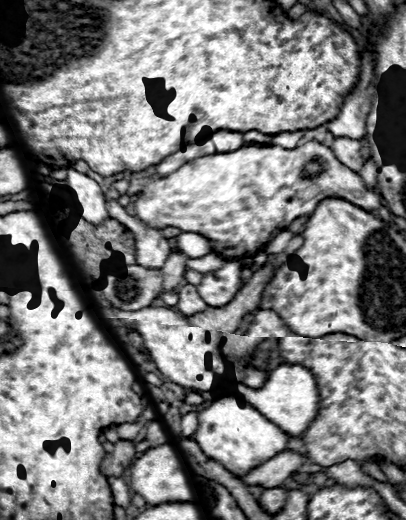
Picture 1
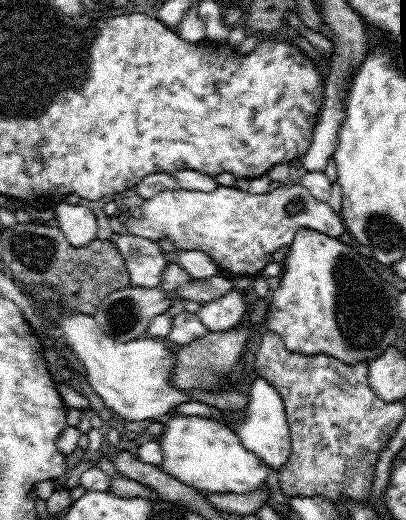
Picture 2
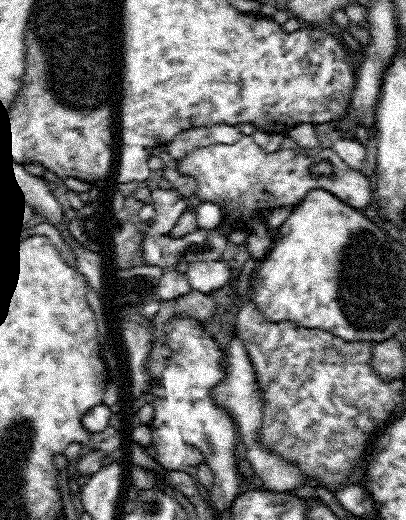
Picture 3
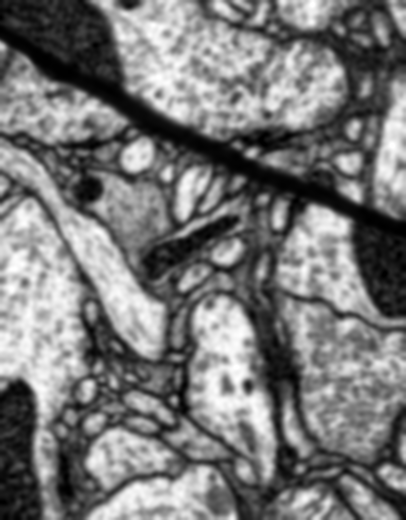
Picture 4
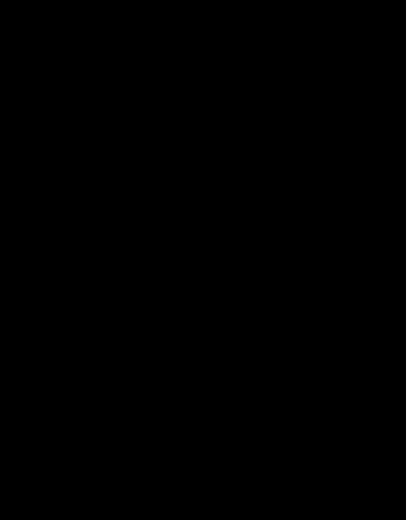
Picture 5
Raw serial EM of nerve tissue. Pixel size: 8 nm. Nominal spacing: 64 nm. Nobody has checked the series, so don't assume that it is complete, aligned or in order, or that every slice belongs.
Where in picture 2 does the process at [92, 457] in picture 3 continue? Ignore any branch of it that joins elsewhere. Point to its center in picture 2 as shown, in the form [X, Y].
[59, 502]

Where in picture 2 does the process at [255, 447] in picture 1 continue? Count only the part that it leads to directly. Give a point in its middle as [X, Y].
[205, 455]

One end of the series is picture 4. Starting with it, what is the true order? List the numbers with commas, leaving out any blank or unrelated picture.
4, 3, 2, 1

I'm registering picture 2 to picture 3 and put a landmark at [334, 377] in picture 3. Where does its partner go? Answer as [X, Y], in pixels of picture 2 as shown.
[342, 400]

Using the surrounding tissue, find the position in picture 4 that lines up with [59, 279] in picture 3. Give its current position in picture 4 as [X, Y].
[45, 245]

